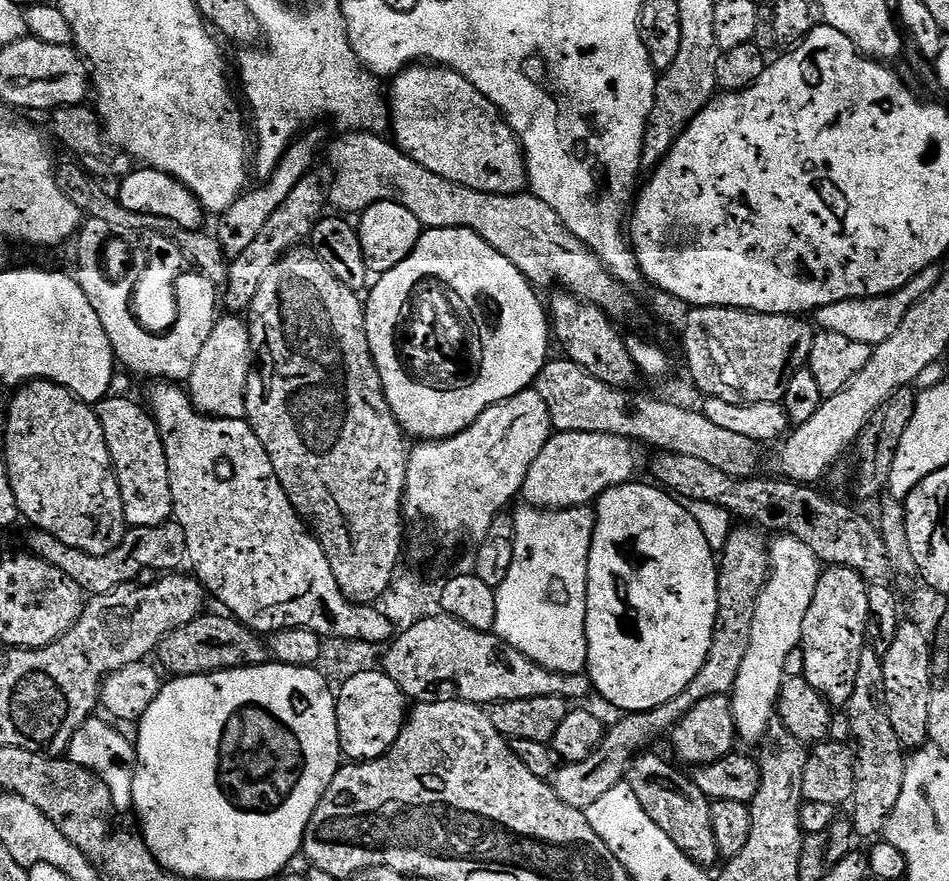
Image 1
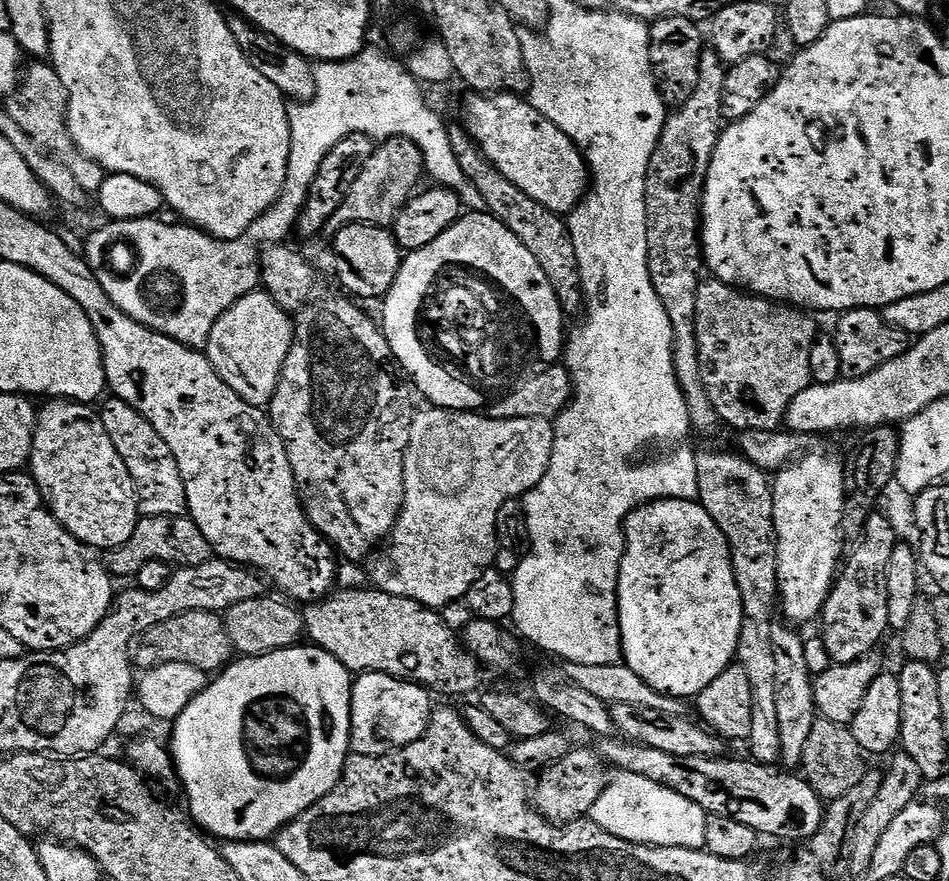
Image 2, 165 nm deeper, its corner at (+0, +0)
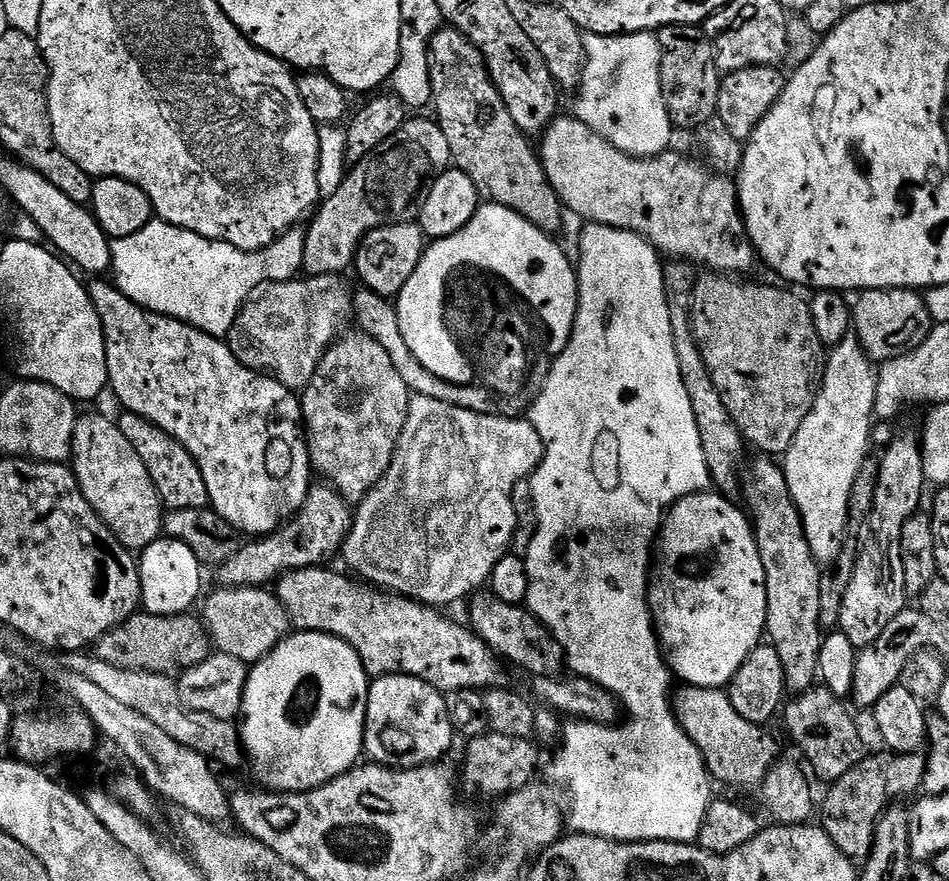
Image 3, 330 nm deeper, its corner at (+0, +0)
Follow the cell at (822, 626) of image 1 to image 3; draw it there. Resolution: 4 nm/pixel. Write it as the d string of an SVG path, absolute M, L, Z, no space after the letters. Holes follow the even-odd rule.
M896 436L892 445L884 452L884 457L878 460L876 493L873 498L870 525L872 533L868 536L868 545L860 552L856 560L856 568L851 569L850 586L846 589L846 598L842 598L842 614L838 625L839 631L850 638L857 648L868 648L898 618L898 614L906 607L904 594L904 579L902 578L902 526L906 526L906 518L910 518L921 507L920 499L924 496L926 481L924 478L924 459L920 453L920 440L912 436Z

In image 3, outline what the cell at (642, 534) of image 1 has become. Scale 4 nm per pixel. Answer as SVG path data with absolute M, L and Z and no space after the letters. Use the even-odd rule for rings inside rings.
M705 490L682 498L678 503L673 504L662 521L660 534L654 545L654 563L650 569L648 605L652 608L652 619L656 626L661 649L673 673L679 679L681 676L684 679L681 681L685 685L693 684L699 688L723 689L731 684L742 662L746 662L748 655L761 644L766 636L766 570L762 570L762 554L758 550L756 529L753 521L746 515L745 509L739 503L738 505L731 504L728 500L731 499L719 491Z

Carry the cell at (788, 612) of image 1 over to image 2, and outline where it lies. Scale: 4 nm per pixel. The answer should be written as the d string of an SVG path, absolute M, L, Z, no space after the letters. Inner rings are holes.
M806 452L799 458L793 459L787 466L779 469L771 481L772 501L774 502L774 530L776 531L776 549L778 550L778 586L780 587L778 604L782 609L783 615L785 612L793 620L789 621L796 626L808 624L815 616L817 619L823 613L824 604L828 601L828 596L832 592L833 583L838 575L838 569L842 564L842 556L840 560L840 536L842 537L842 525L844 522L844 466L841 457L831 456L828 452Z

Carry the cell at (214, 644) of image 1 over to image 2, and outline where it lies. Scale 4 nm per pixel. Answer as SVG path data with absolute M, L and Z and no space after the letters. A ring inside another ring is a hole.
M187 612L170 618L145 632L134 648L134 664L140 670L157 668L166 662L186 662L186 666L198 666L198 670L206 674L216 674L227 668L233 659L234 649L230 642L230 634L224 625L224 616L214 612Z

